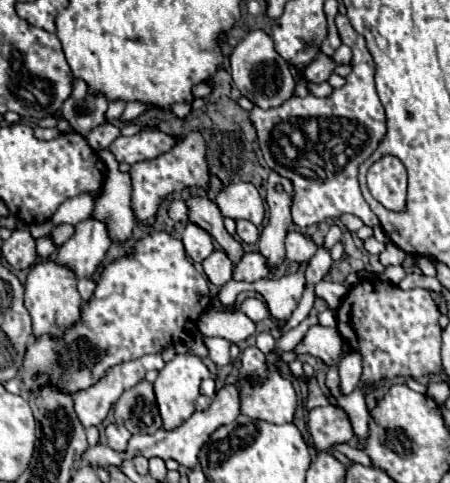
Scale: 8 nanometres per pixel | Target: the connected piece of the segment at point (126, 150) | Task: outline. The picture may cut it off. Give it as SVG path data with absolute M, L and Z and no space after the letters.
M139 132L135 136L119 136L109 150L115 154L117 160L135 164L141 160L153 160L165 152L169 152L179 138L165 134L165 132Z

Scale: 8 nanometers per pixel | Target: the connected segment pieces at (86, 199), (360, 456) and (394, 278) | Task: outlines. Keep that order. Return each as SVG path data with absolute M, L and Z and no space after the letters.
M95 192L95 194L81 194L77 198L71 198L71 200L63 202L59 206L59 210L55 212L55 216L51 218L51 224L53 226L59 226L59 224L77 224L77 222L85 220L91 214L97 196L99 196L99 192Z
M347 443L338 444L334 449L353 460L353 462L360 463L364 466L372 466L370 458L364 451L353 448Z
M402 265L389 266L385 268L382 274L383 279L398 284L406 276L406 271Z

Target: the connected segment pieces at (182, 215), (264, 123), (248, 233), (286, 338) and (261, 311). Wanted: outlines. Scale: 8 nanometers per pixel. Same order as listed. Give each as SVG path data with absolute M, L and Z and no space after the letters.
M173 200L171 208L169 208L169 216L175 220L175 222L187 222L189 220L189 208L183 200Z
M337 14L335 24L343 44L353 50L351 74L345 78L345 86L335 88L327 98L317 98L313 94L305 98L293 96L273 110L255 106L251 110L251 122L257 128L267 166L281 176L287 172L287 178L295 186L291 212L299 228L341 214L355 214L373 228L379 220L359 190L357 168L373 154L385 134L385 110L375 90L375 62L365 46L365 38L353 30L345 14Z
M237 220L237 236L247 242L247 244L253 244L259 240L259 230L253 222L249 220Z
M302 322L302 324L300 323L297 327L291 328L287 334L283 334L283 336L277 340L277 350L279 350L279 352L293 350L308 331L303 329L309 329L309 327L305 327L305 325L307 326L307 324Z
M247 298L243 304L241 304L241 312L247 314L253 322L261 322L265 318L269 318L269 310L265 306L265 302L257 300L257 298Z

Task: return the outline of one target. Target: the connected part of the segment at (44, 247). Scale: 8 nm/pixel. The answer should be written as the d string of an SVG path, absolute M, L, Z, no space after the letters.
M43 236L43 238L37 238L37 256L39 258L51 258L51 254L55 252L55 244L53 244L53 240L49 238L49 236Z

